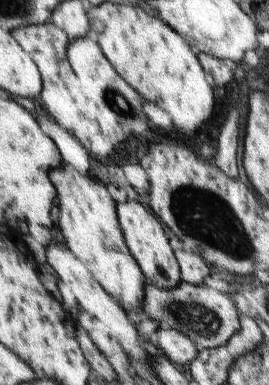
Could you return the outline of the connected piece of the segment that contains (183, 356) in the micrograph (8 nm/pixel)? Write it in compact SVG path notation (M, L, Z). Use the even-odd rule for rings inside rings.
M158 329L156 337L158 337L157 346L176 366L186 365L198 355L195 343L175 329Z

